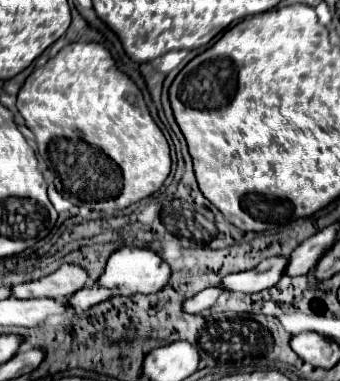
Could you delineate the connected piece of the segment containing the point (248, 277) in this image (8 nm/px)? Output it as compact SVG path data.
M283 255L269 257L249 271L239 271L239 273L227 275L223 279L221 287L231 293L233 291L245 291L245 293L263 291L267 287L273 287L285 275L283 269L287 267L287 261L289 261L289 257L283 257Z

